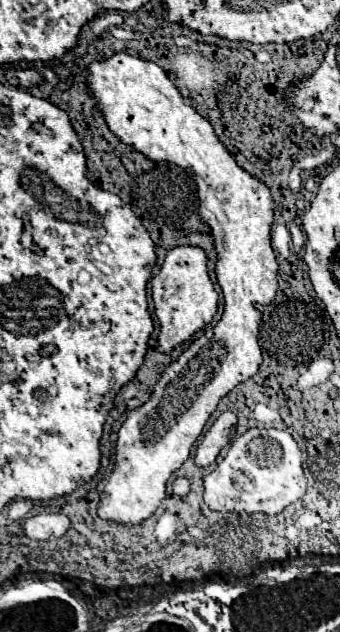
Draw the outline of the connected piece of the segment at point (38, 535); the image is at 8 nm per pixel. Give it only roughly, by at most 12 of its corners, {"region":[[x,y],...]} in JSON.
{"region":[[37,514],[25,520],[31,540],[61,538],[71,522],[63,514]]}

